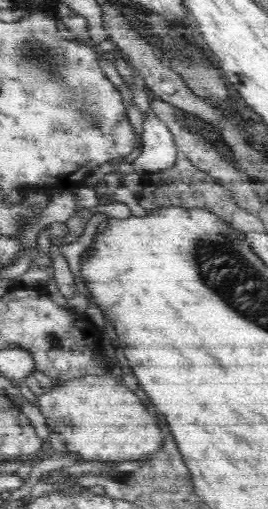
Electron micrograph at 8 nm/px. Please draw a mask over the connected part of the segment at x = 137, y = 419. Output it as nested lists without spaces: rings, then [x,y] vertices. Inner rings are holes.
[[[88,374],[69,378],[67,383],[53,387],[37,402],[44,415],[49,441],[57,454],[79,455],[83,460],[118,462],[149,460],[161,451],[163,433],[149,415],[141,399],[125,385],[117,383],[113,375]]]

